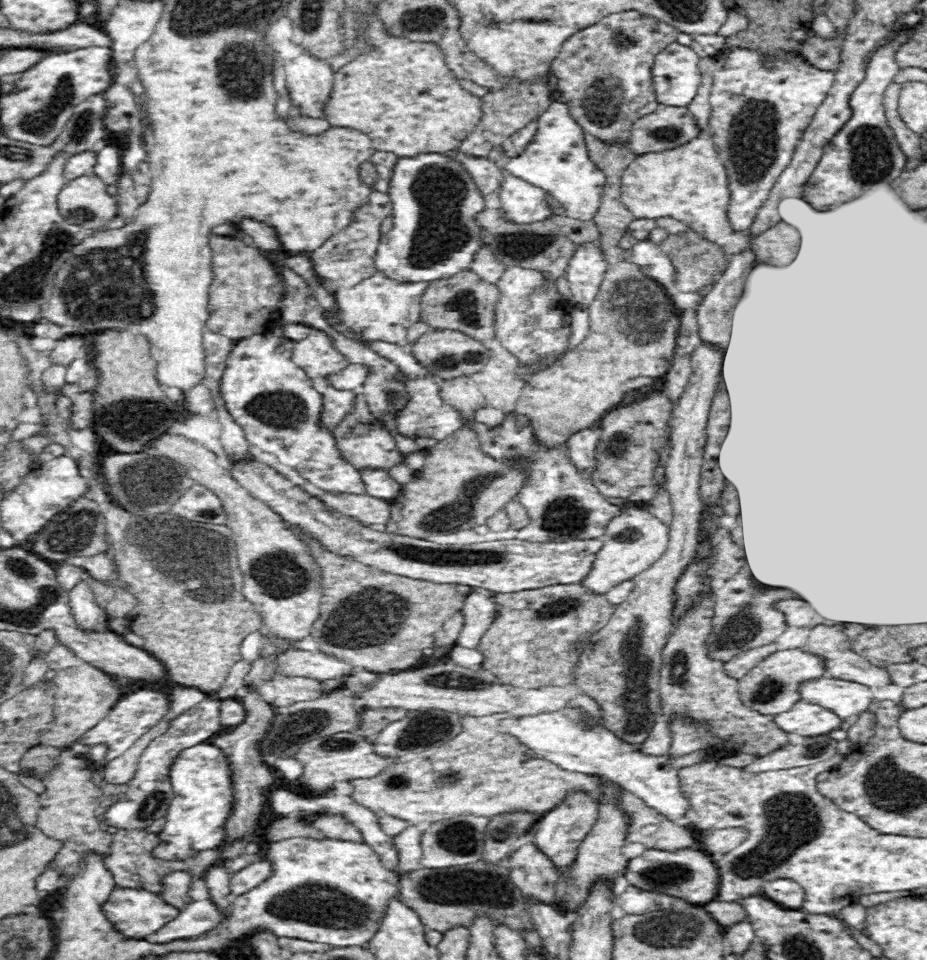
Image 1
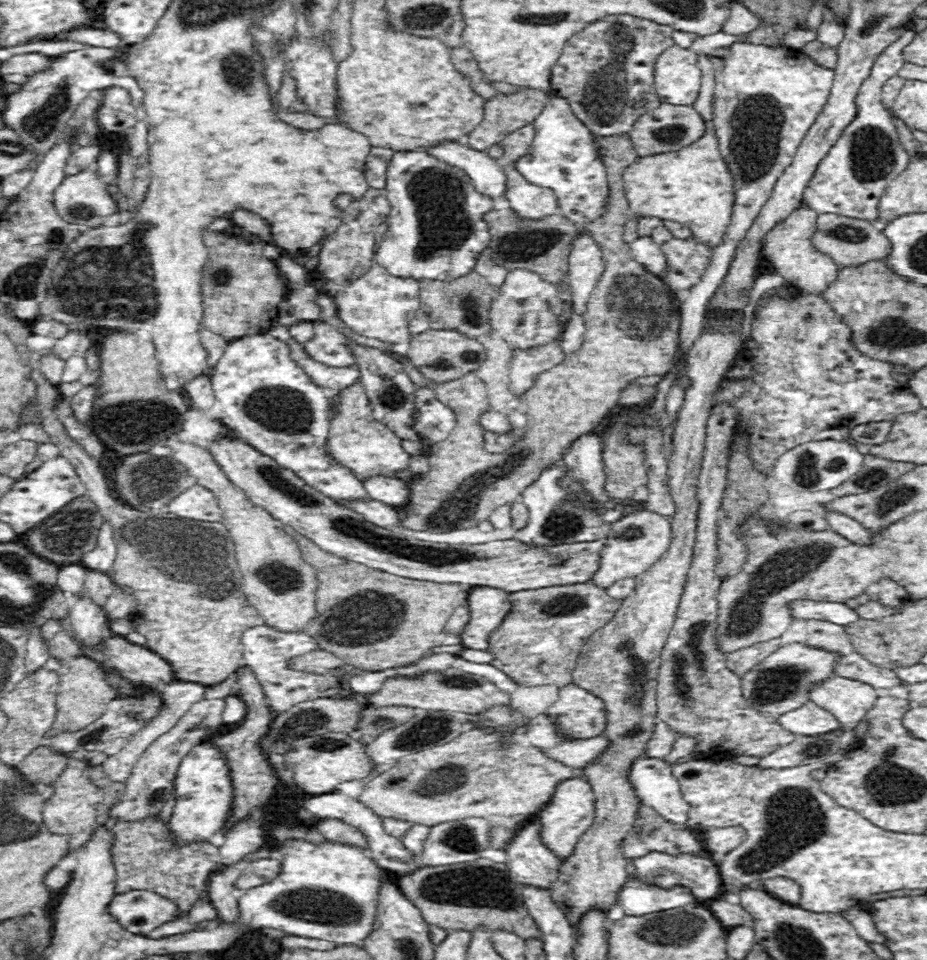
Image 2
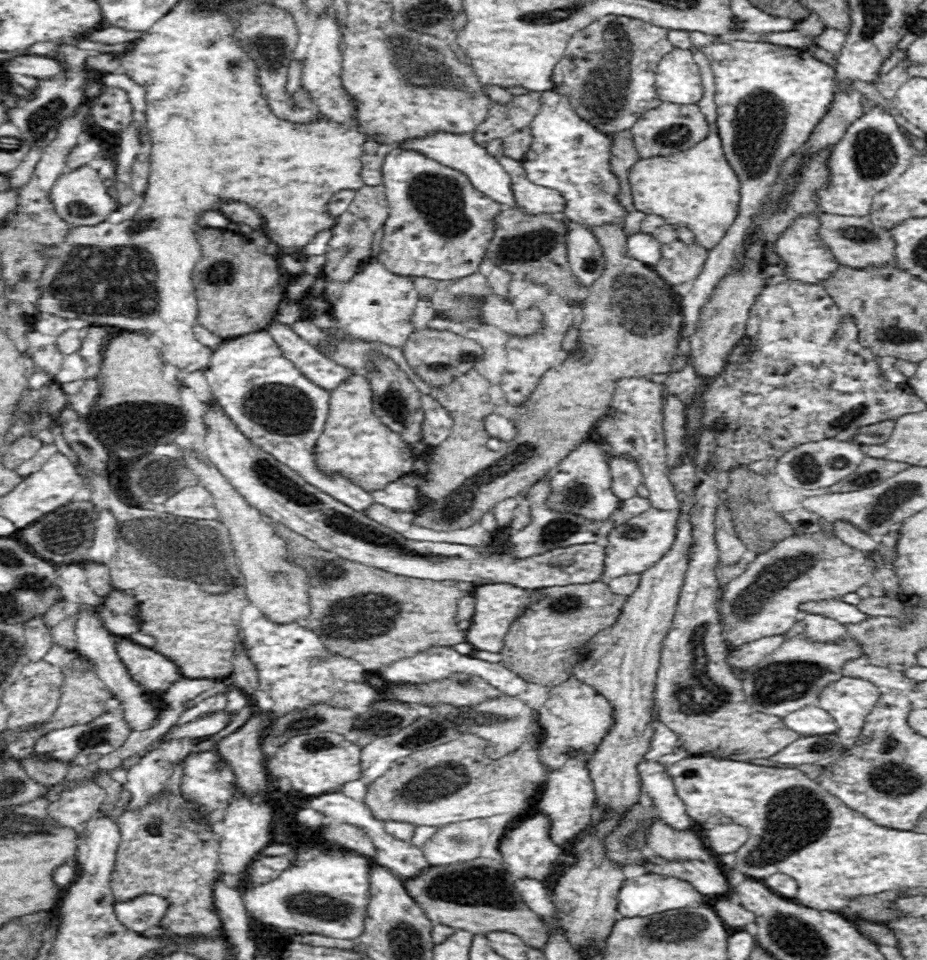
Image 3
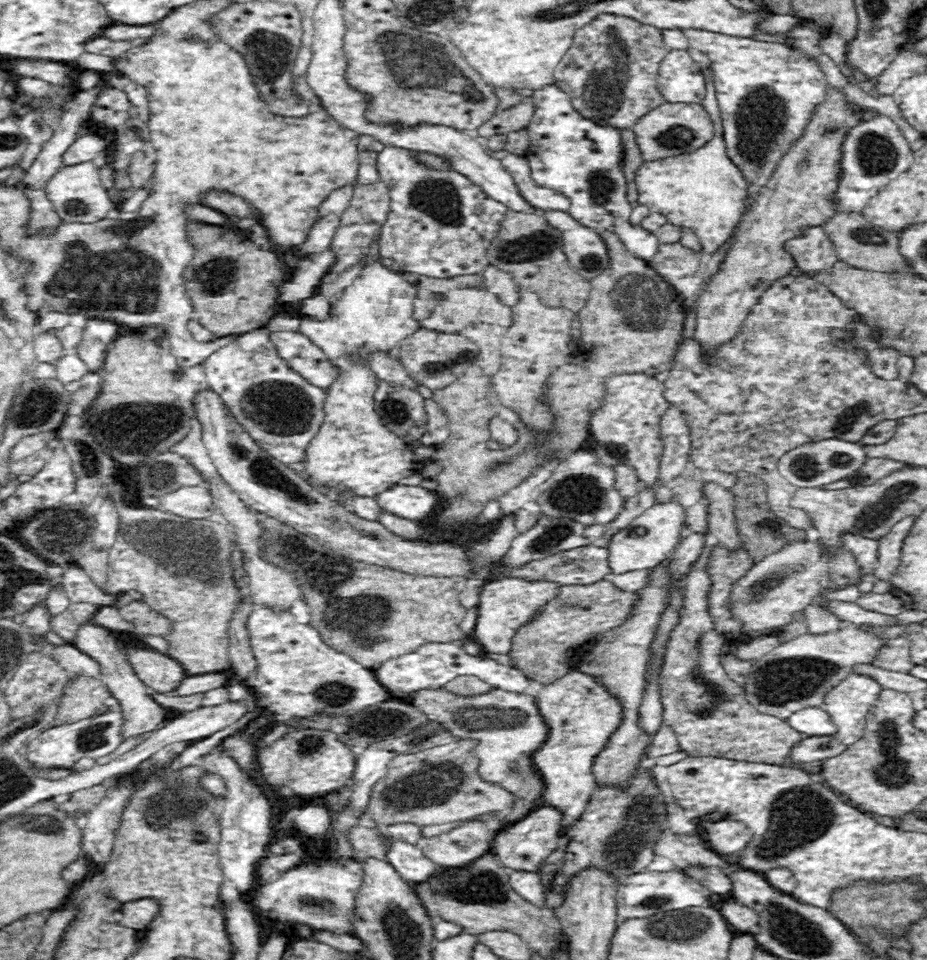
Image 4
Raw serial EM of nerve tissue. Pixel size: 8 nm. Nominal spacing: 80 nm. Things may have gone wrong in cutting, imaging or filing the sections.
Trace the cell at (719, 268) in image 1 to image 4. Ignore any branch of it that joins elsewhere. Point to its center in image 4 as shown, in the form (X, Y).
(674, 261)

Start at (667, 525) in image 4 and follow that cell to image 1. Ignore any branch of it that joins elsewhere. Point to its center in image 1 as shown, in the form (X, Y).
(634, 541)

